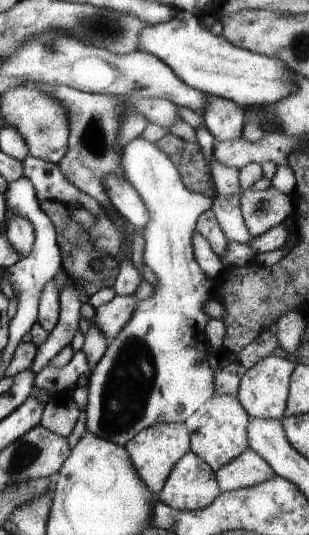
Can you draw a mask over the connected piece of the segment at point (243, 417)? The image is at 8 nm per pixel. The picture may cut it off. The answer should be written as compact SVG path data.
M212 395L206 403L202 403L196 413L192 413L184 425L190 433L190 451L204 459L212 471L218 471L222 465L238 457L248 447L248 423L250 415L242 407L236 395Z

